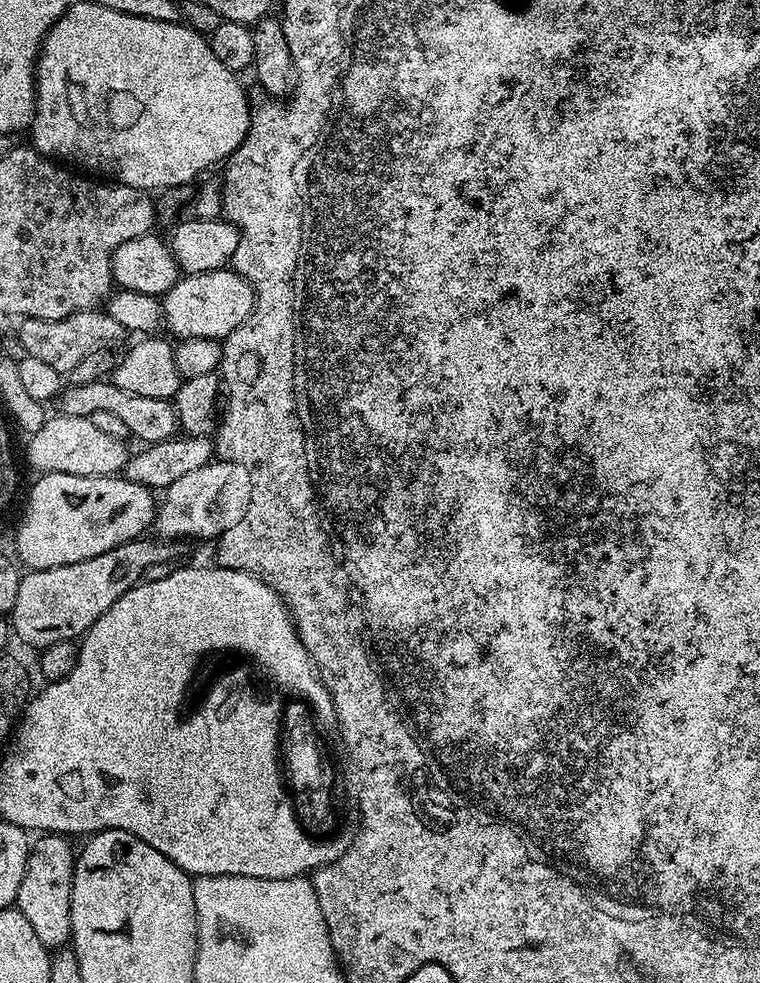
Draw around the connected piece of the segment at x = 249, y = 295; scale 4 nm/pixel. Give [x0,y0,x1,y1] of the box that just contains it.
[162,268,256,341]

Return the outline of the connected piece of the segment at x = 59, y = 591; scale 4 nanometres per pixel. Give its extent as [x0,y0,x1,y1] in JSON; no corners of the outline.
[10,538,180,650]

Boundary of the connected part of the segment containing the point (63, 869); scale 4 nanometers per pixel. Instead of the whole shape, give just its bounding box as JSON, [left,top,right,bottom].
[15,834,76,950]

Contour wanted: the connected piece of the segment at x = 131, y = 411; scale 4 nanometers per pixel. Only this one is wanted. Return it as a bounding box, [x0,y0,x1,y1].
[58,378,178,445]

